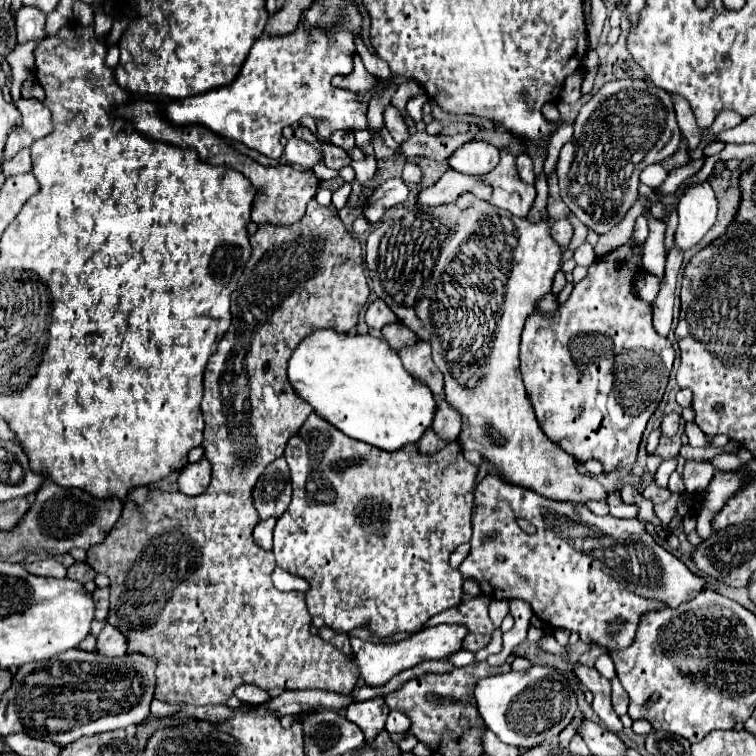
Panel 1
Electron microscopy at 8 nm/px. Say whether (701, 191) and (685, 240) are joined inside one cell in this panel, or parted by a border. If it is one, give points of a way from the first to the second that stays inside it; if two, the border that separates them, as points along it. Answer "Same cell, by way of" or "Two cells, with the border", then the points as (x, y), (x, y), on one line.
Same cell, by way of (695, 216)

